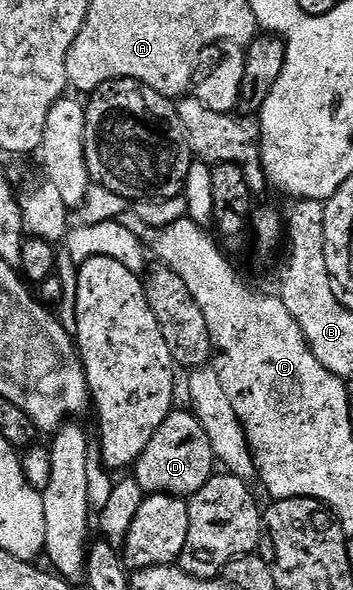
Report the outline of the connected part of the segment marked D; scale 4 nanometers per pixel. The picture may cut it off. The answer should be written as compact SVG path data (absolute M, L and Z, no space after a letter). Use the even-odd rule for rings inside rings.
M191 410L170 412L165 422L157 426L157 434L149 438L149 446L145 446L141 458L137 458L133 465L133 477L140 484L143 493L152 496L190 498L195 496L197 490L201 490L201 486L205 486L205 482L209 482L216 472L217 461L209 436L205 434L204 427Z

